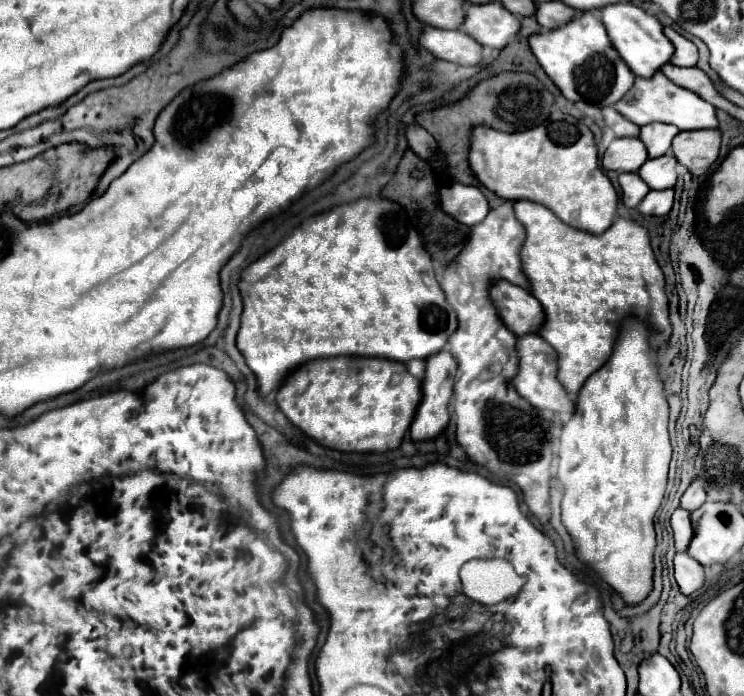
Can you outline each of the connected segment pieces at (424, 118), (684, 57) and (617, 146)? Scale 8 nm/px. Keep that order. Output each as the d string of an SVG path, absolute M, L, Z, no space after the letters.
M507 72L483 80L469 92L469 96L465 96L455 106L419 114L417 122L439 142L439 150L447 156L447 172L451 172L451 178L461 184L479 186L475 174L469 168L469 146L471 146L473 128L487 126L501 132L531 130L549 118L551 104L553 104L553 96L535 76L523 72L517 74Z
M665 28L665 36L673 42L673 46L675 46L675 54L673 54L673 58L671 58L671 64L675 64L675 66L695 66L697 64L697 60L699 60L699 50L697 50L697 46L691 42L691 40L687 40L687 38L683 38L681 34L677 34L673 28Z
M615 138L603 156L603 168L617 172L637 172L647 158L647 148L639 138Z

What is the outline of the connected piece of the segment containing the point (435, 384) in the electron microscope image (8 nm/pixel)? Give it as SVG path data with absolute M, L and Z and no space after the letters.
M447 350L435 354L427 360L427 370L425 370L425 378L423 378L423 400L421 400L417 414L415 414L415 420L409 428L411 440L415 440L415 442L433 440L447 430L449 420L451 420L447 406L449 406L449 400L453 396L455 380L457 380L457 360Z

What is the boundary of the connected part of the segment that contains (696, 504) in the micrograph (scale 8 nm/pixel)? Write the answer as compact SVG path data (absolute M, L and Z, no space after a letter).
M693 482L681 498L681 508L687 512L693 512L695 508L701 508L703 502L705 502L705 490L697 482Z

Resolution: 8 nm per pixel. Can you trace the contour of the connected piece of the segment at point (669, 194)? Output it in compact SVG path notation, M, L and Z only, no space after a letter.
M667 188L667 190L651 190L639 204L639 210L651 216L667 216L671 206L673 206L673 190Z

